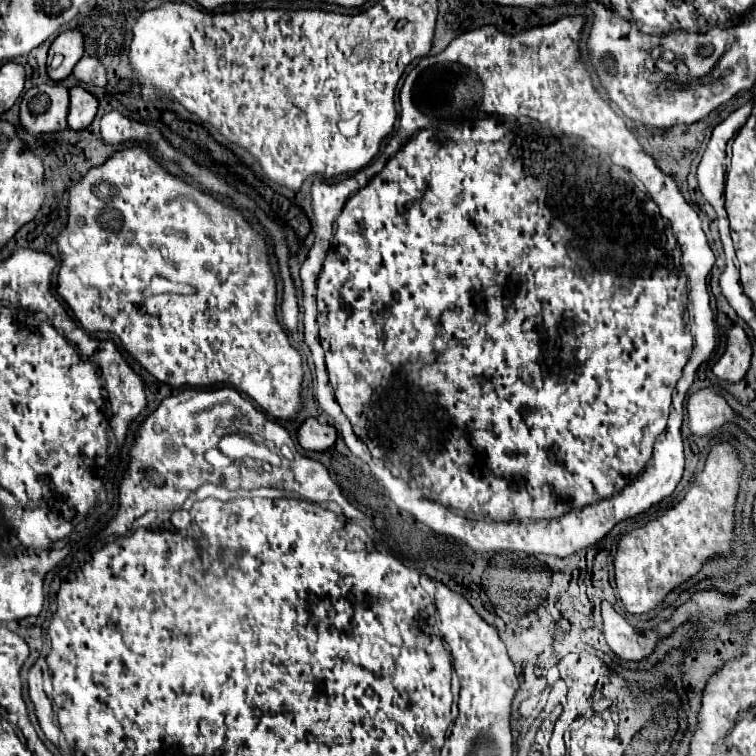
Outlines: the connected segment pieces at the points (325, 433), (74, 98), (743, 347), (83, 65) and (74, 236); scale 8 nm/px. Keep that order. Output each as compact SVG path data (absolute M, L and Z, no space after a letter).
M305 419L297 429L299 445L307 451L323 451L335 443L337 429L333 425L321 425L317 419Z
M71 87L69 89L69 97L71 97L69 117L67 117L69 129L81 131L81 129L89 127L93 117L95 117L95 113L97 113L97 99L91 93L87 93L83 87Z
M733 327L727 335L727 349L723 357L713 365L713 375L737 383L745 377L751 361L751 343L741 327Z
M83 57L75 65L73 75L79 81L79 85L83 85L83 87L105 87L105 83L107 83L107 75L103 71L103 65L91 57Z
M127 147L119 153L115 153L113 157L109 157L101 167L95 167L91 169L81 181L77 181L73 187L71 187L71 201L69 201L69 219L67 219L67 227L61 231L61 235L57 237L57 245L59 245L59 253L61 253L61 269L59 269L59 295L67 301L67 305L73 309L77 321L81 323L81 327L85 331L107 331L107 333L113 333L113 335L119 335L123 347L139 361L141 367L145 367L153 377L157 377L159 381L171 385L171 387L181 387L181 385L191 385L191 387L211 387L211 385L217 385L217 383L231 383L231 387L235 387L237 391L243 391L247 393L263 411L267 411L271 417L277 417L277 419L291 419L295 417L295 413L301 409L301 397L299 397L299 389L301 389L301 379L303 379L303 371L301 371L301 357L299 353L289 345L287 341L287 333L283 331L283 327L277 323L277 317L275 317L275 279L273 279L273 273L271 273L271 267L269 267L269 259L267 259L267 245L265 245L265 239L261 235L257 235L249 223L243 219L241 212L231 205L227 205L224 202L218 201L215 197L211 196L204 190L200 190L197 185L189 183L185 179L179 177L173 177L169 175L167 171L163 171L157 161L141 147Z

